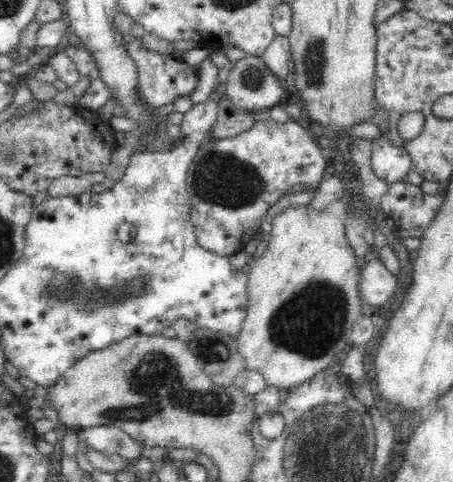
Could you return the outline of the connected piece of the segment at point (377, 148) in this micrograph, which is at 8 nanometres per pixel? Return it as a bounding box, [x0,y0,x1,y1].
[371,134,412,185]

